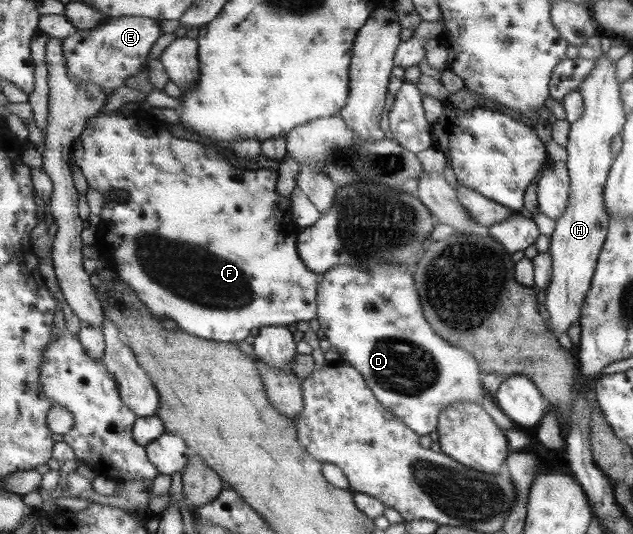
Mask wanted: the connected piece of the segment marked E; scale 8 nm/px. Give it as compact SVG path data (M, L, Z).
M110 17L94 29L79 29L63 39L64 55L67 56L67 68L75 83L98 83L112 95L116 89L124 86L124 79L138 75L145 69L150 52L160 37L160 20L145 17Z

